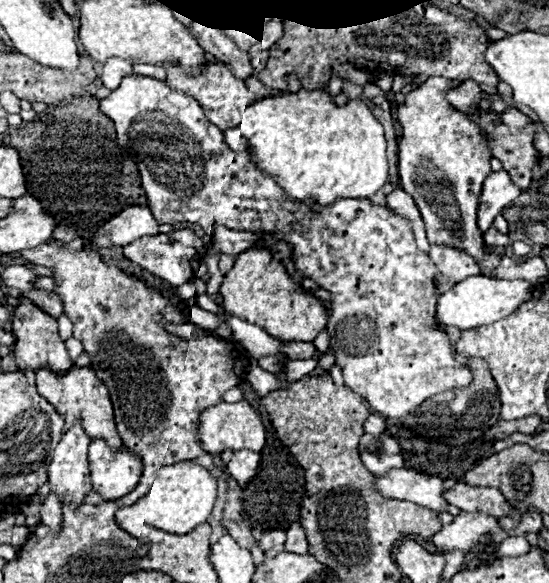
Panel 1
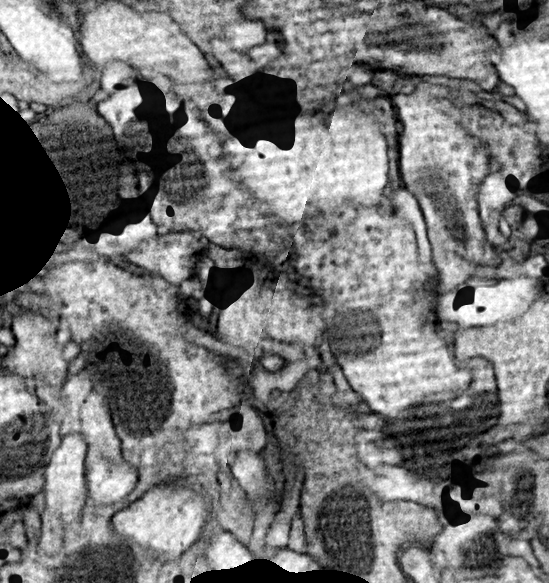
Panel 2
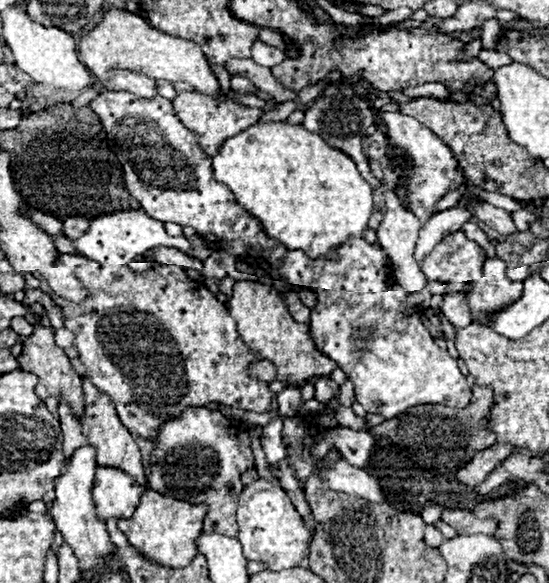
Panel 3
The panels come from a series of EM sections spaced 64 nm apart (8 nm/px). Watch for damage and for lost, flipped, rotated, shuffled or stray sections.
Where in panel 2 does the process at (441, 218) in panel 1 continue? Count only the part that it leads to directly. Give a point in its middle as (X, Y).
(442, 162)

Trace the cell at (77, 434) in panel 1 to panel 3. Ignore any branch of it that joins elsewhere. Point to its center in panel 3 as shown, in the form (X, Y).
(74, 512)

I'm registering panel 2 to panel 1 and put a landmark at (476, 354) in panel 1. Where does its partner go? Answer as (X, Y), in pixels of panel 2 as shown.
(478, 353)

